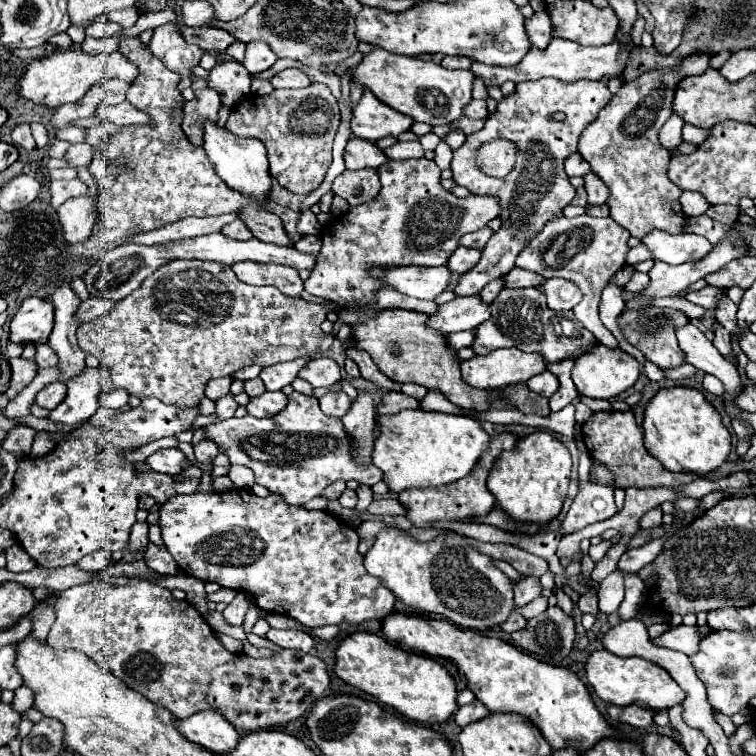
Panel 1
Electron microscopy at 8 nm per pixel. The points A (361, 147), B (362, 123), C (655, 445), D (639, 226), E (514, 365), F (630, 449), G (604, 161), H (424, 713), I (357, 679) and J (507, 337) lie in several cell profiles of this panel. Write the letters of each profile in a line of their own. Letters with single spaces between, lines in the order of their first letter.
A
B
C
D G
E
F
H I
J

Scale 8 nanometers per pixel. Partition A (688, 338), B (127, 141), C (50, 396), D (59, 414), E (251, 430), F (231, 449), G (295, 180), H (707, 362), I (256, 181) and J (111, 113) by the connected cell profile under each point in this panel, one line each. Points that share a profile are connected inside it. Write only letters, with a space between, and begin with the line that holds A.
A H
B
C
D
E F
G
I
J

